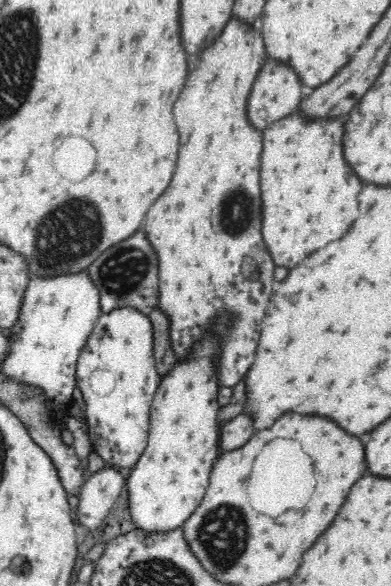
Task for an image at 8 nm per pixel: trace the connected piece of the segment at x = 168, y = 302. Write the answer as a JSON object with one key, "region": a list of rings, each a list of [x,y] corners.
{"region":[[[232,17],[232,18],[231,18],[231,19],[230,19],[230,20],[229,20],[229,21],[228,21],[228,23],[227,23],[227,25],[226,25],[226,27],[224,27],[224,29],[222,29],[222,31],[221,31],[221,33],[220,33],[220,35],[218,35],[218,37],[216,37],[216,41],[214,41],[214,43],[212,43],[212,45],[210,45],[210,47],[206,47],[206,48],[204,48],[204,51],[200,51],[200,54],[199,54],[199,55],[200,55],[200,57],[198,57],[198,65],[196,65],[196,67],[194,67],[194,69],[192,69],[192,73],[190,73],[190,75],[188,75],[188,79],[186,79],[186,85],[184,85],[184,89],[182,89],[182,93],[180,93],[180,97],[178,97],[178,101],[176,101],[176,105],[174,105],[174,117],[176,117],[176,125],[178,125],[178,131],[179,131],[179,135],[180,135],[180,155],[178,155],[178,163],[176,163],[176,171],[174,171],[174,177],[172,177],[172,181],[170,181],[170,185],[168,185],[168,189],[166,189],[166,191],[164,191],[164,195],[160,195],[160,199],[158,199],[158,201],[156,201],[156,203],[154,203],[154,205],[152,205],[152,207],[150,207],[150,211],[148,211],[148,215],[146,215],[146,221],[144,221],[144,231],[146,231],[146,235],[148,235],[148,241],[150,241],[150,243],[152,243],[152,247],[154,247],[154,251],[156,251],[156,253],[158,253],[158,279],[160,279],[160,291],[159,291],[159,296],[158,296],[158,299],[159,299],[159,300],[158,300],[158,303],[157,303],[157,305],[158,305],[158,306],[159,306],[159,308],[160,308],[160,309],[161,309],[161,310],[162,310],[162,311],[164,311],[164,313],[166,313],[166,316],[168,316],[168,320],[170,320],[170,321],[172,321],[172,323],[170,323],[170,324],[169,324],[169,327],[170,327],[170,329],[169,329],[169,337],[170,337],[170,341],[172,341],[172,349],[174,349],[174,353],[176,353],[176,359],[178,359],[178,361],[180,361],[180,359],[186,359],[186,357],[188,357],[188,355],[190,355],[190,351],[192,351],[192,345],[194,345],[194,343],[198,343],[198,339],[202,339],[202,337],[204,337],[204,335],[206,335],[206,331],[208,331],[208,329],[210,329],[210,327],[212,327],[212,324],[213,324],[213,322],[214,322],[214,321],[215,321],[215,320],[216,320],[216,319],[217,319],[217,316],[218,316],[218,315],[219,315],[219,314],[220,314],[220,313],[224,313],[224,309],[226,309],[226,313],[230,313],[230,314],[232,314],[232,315],[234,315],[234,321],[232,321],[232,325],[234,325],[234,327],[230,327],[230,331],[228,331],[228,335],[226,335],[226,337],[222,337],[222,345],[220,345],[220,347],[226,347],[226,349],[224,349],[224,351],[219,351],[219,357],[220,357],[220,359],[219,359],[219,360],[218,360],[218,361],[217,361],[217,372],[218,372],[218,373],[220,373],[220,377],[219,377],[219,379],[220,379],[220,385],[224,385],[224,387],[232,387],[232,385],[236,385],[236,383],[240,383],[240,381],[242,381],[242,379],[244,379],[244,375],[246,375],[246,371],[248,371],[248,369],[250,369],[250,365],[252,365],[252,363],[254,363],[254,353],[256,353],[256,351],[254,351],[254,349],[256,349],[256,345],[258,345],[258,337],[260,337],[260,323],[262,323],[262,319],[264,319],[264,309],[266,309],[266,305],[268,305],[268,299],[270,299],[270,293],[272,293],[272,283],[274,283],[274,263],[272,263],[272,257],[270,257],[270,253],[268,253],[268,251],[266,251],[266,245],[264,245],[264,241],[262,241],[262,235],[260,235],[260,227],[262,227],[262,201],[260,201],[260,179],[258,179],[258,177],[260,177],[260,153],[262,153],[262,149],[263,149],[263,143],[262,143],[262,136],[263,136],[263,134],[262,134],[262,130],[260,130],[260,129],[256,129],[256,128],[255,128],[255,127],[254,127],[254,126],[253,126],[253,125],[252,125],[252,124],[251,124],[251,123],[250,123],[250,120],[249,120],[249,119],[248,119],[248,116],[247,116],[247,101],[248,101],[248,96],[249,96],[249,95],[250,95],[250,90],[251,90],[251,89],[252,89],[252,86],[253,86],[253,83],[254,83],[254,82],[255,82],[255,79],[256,79],[256,76],[257,76],[257,75],[258,75],[258,74],[259,74],[259,71],[260,71],[260,70],[261,70],[261,67],[260,67],[260,59],[262,59],[262,55],[264,55],[264,51],[265,51],[265,47],[264,47],[264,43],[262,43],[262,34],[261,34],[261,31],[259,31],[259,25],[258,25],[258,31],[256,31],[256,25],[254,25],[254,23],[252,23],[252,25],[247,25],[247,23],[244,23],[244,25],[242,25],[242,23],[240,23],[240,20],[239,20],[239,19],[237,19],[237,17]]]}

